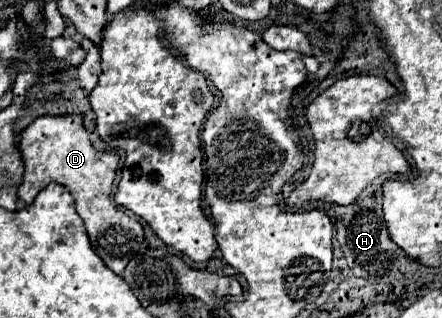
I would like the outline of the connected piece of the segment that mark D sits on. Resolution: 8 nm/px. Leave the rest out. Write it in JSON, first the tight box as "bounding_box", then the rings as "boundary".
{"bounding_box":[18,116,144,274],"boundary":[[[42,116],[36,118],[20,136],[20,150],[24,160],[24,184],[18,190],[22,202],[32,204],[36,194],[50,182],[62,184],[76,200],[76,210],[84,220],[92,248],[106,266],[116,274],[122,274],[126,264],[138,254],[144,242],[144,230],[138,220],[126,216],[124,210],[112,204],[112,182],[118,170],[118,154],[98,152],[86,128],[82,126],[82,116]]]}

